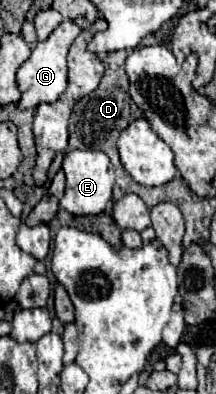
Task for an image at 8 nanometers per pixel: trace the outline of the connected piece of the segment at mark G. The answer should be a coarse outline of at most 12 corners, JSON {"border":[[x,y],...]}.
{"border":[[64,20],[18,68],[18,110],[66,90],[66,54],[80,28]]}

